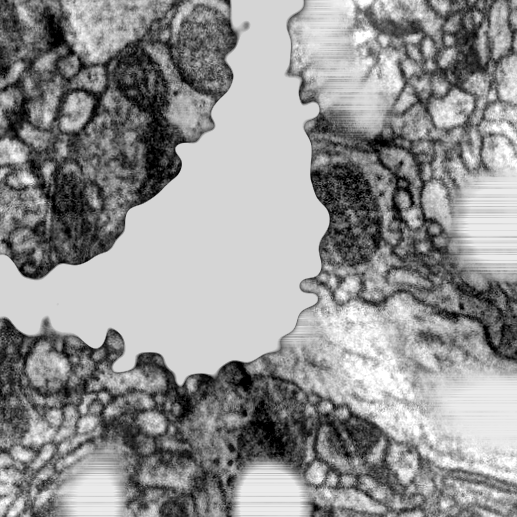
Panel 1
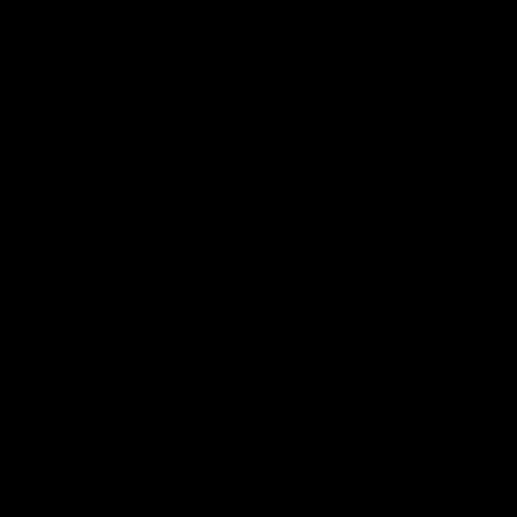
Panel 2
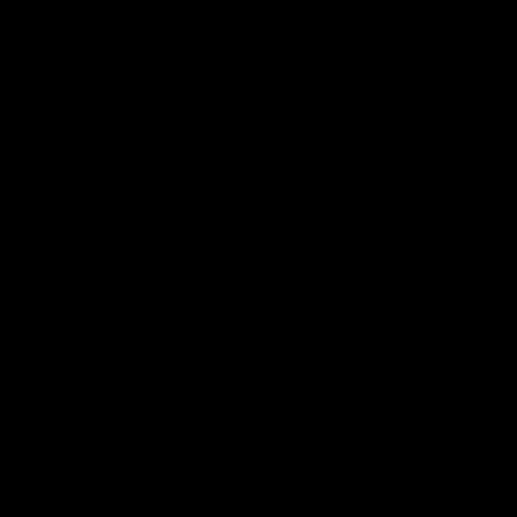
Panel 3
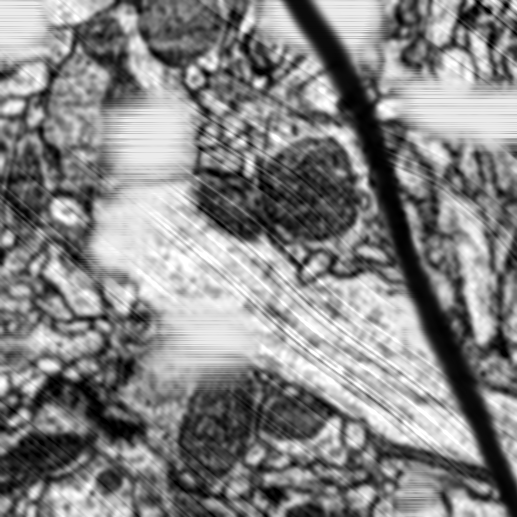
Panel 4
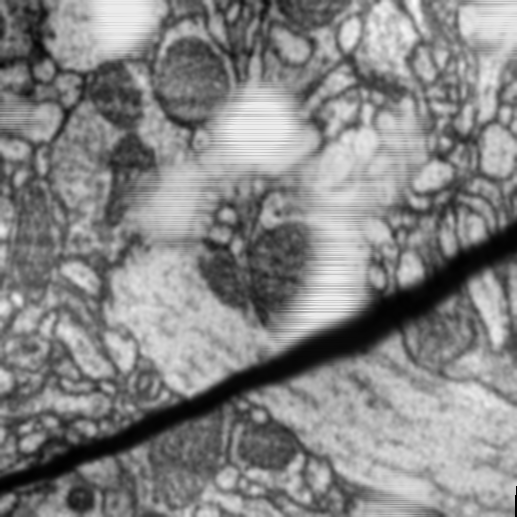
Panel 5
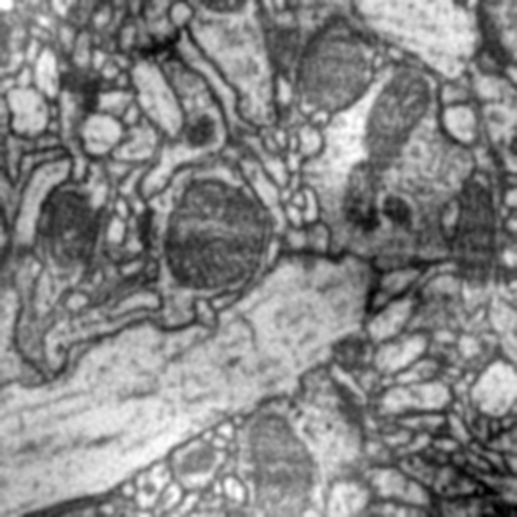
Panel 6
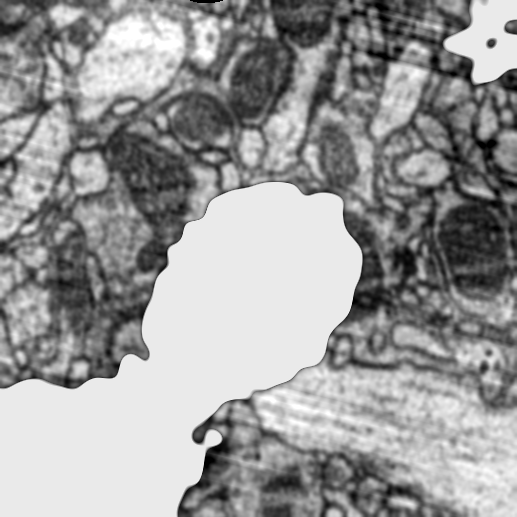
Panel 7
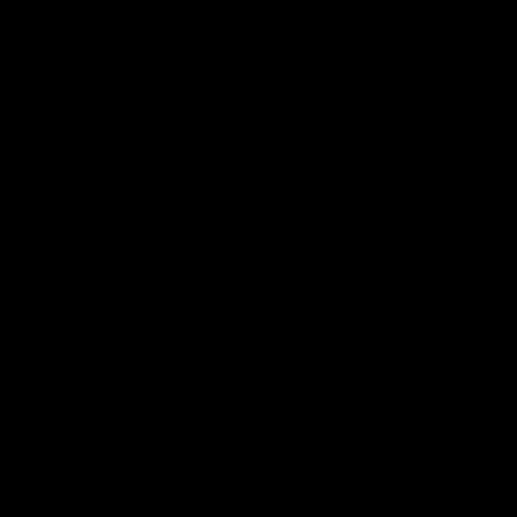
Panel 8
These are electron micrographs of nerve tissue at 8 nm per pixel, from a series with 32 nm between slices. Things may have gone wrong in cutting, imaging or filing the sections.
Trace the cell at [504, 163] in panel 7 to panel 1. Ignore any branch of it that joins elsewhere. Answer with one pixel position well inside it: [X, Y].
[516, 76]

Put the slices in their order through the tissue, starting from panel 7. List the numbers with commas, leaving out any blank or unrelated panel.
7, 6, 1, 5, 4

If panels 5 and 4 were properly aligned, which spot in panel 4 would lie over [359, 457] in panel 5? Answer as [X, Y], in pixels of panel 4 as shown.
[400, 420]

